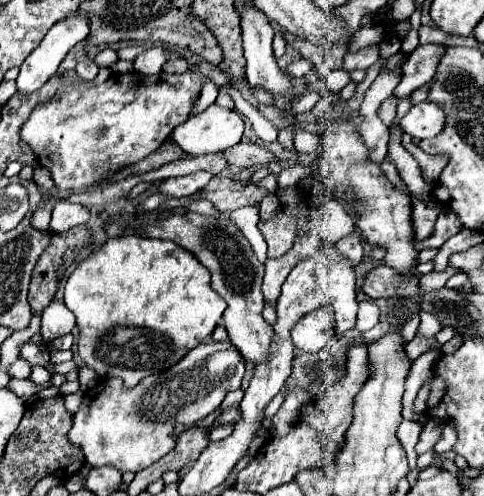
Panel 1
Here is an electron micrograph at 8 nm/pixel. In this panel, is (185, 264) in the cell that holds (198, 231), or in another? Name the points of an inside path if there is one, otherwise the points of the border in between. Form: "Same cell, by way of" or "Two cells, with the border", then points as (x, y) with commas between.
Two cells, with the border (146, 237), (173, 241), (177, 246), (188, 250), (188, 253), (194, 254), (195, 258), (210, 272), (211, 286), (225, 302)

